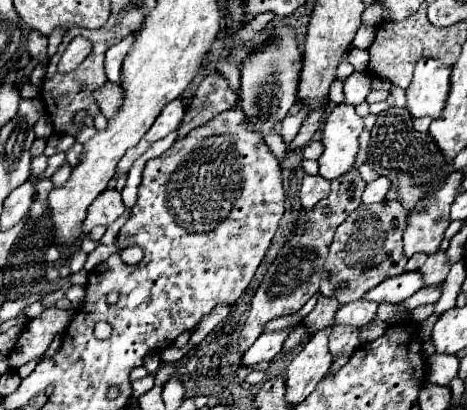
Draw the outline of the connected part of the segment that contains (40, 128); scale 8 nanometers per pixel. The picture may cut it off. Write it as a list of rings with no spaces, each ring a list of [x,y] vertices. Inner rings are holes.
[[[43,115],[34,125],[33,131],[36,138],[49,138],[54,133],[54,127],[50,116]]]

